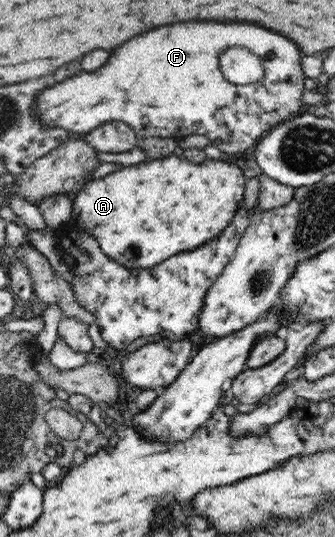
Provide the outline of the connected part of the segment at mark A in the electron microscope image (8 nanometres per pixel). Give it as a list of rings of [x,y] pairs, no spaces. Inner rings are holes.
[[[165,157],[162,159],[149,159],[139,165],[130,165],[118,168],[118,170],[99,179],[87,181],[83,186],[80,186],[71,196],[72,199],[72,215],[68,225],[75,224],[78,230],[86,232],[91,238],[97,241],[101,247],[103,254],[110,258],[113,262],[120,264],[129,269],[152,268],[161,262],[165,262],[170,256],[179,254],[183,251],[193,250],[195,246],[202,245],[207,238],[217,236],[222,228],[233,218],[237,205],[244,200],[245,177],[244,172],[231,163],[219,161],[219,159],[207,159],[201,164],[195,164],[191,161],[175,157]]]

